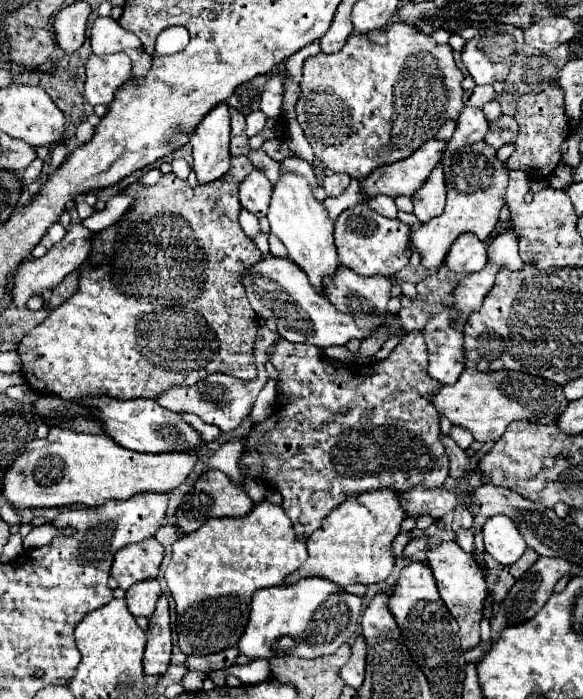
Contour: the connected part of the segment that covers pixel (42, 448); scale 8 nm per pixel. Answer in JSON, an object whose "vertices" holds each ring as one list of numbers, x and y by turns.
{"vertices":[[52,426,46,438,34,440,30,444,30,452,24,452,14,462,14,466,10,466,4,478,2,492,14,508,56,508,70,504,102,506,108,500,128,500,142,492,170,494,188,478,196,462,198,462,198,450,166,452,166,454,134,454,132,450,122,450,122,446,114,446,114,442,110,442,106,436,78,434]]}

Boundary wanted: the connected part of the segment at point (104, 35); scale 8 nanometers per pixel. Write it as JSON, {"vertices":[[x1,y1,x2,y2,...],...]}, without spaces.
{"vertices":[[98,16,90,30,92,40,92,52,94,54,110,54,110,52,124,52,132,58,134,74,146,74,150,68,150,56,142,50,140,40,124,30,114,18,102,18]]}

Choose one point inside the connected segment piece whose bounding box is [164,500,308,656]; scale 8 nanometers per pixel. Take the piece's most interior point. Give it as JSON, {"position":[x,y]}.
{"position":[214,571]}

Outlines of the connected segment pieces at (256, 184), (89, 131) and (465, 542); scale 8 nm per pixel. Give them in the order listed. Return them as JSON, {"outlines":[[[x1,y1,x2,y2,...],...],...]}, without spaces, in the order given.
{"outlines":[[[254,170,250,178,246,178,246,182,242,182,240,186,240,204,256,218,264,218,268,214,270,196,272,196,272,184,258,170]],[[88,121,82,122,76,131,77,146,81,146,87,142,94,134,95,127]],[[458,530,454,540,462,546,462,550,466,550,466,552,470,552,470,554,474,552,474,534,472,534,470,530]]]}

